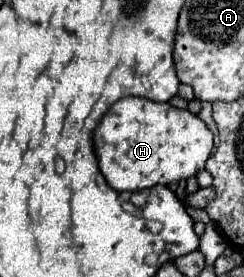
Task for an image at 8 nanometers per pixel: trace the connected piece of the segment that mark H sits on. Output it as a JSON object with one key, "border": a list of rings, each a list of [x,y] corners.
{"border":[[[120,98],[94,130],[94,152],[100,172],[118,192],[138,192],[158,184],[196,176],[212,154],[212,132],[188,110],[148,98]]]}

